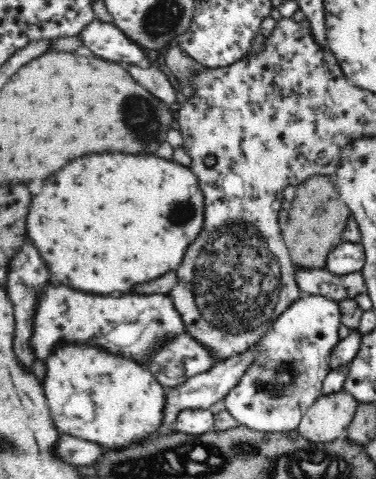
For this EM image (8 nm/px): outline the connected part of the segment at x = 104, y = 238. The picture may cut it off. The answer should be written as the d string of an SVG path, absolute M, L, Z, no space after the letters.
M103 152L103 154L89 154L71 160L65 164L59 172L49 176L45 180L43 190L33 198L28 217L26 229L28 237L33 241L37 250L41 252L43 260L49 264L49 270L53 272L55 280L71 286L75 290L85 290L85 292L97 292L97 294L111 294L111 292L127 292L137 284L143 284L147 280L155 280L163 276L169 270L177 270L183 256L187 252L189 245L196 241L204 225L205 196L200 189L197 176L185 166L181 166L172 159L166 160L153 154L115 154L113 152Z

